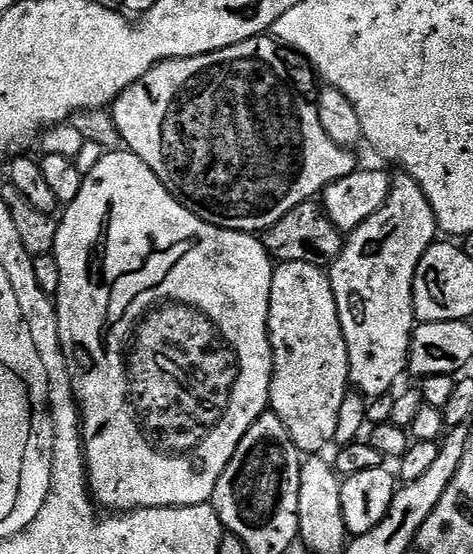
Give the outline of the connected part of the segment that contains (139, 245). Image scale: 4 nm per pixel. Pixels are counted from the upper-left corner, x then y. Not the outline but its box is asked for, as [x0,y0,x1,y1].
[53,151,275,511]

